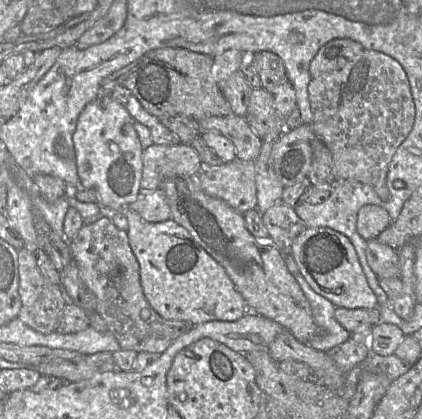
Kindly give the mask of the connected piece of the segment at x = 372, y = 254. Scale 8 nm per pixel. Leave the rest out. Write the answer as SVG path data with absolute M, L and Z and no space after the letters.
M377 239L367 241L366 258L368 265L380 278L400 278L399 257L397 251L381 244Z

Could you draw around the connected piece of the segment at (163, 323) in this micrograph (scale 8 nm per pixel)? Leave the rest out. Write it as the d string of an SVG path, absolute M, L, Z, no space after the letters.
M104 216L92 224L84 224L69 245L80 278L96 298L96 311L106 322L108 331L118 341L120 350L162 354L179 336L187 333L194 326L187 321L166 320L152 309L143 293L140 266L132 252L128 234L126 231L118 229L108 216Z

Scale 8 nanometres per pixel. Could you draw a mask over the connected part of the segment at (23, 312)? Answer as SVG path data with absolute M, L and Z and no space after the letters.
M26 247L17 251L19 273L19 296L21 308L17 319L26 326L44 335L56 331L59 317L66 306L66 300L59 286L51 284L39 271L34 253Z

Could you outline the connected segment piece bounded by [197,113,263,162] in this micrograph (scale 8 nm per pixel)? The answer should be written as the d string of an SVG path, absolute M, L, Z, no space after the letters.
M231 113L224 117L211 116L197 121L202 132L218 132L228 138L235 146L237 159L255 162L258 158L263 140L245 117Z

